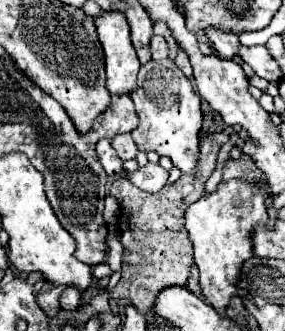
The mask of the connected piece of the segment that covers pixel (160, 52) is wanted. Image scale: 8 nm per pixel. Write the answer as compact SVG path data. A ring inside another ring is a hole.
M152 36L152 40L150 40L150 52L152 52L154 60L164 60L168 56L168 44L166 44L164 36Z

